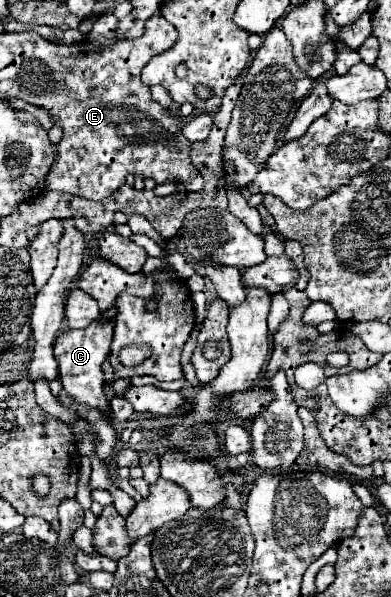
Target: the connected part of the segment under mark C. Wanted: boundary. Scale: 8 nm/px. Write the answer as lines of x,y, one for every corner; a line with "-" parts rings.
103,315
97,317
89,327
79,331
69,331
69,333
63,331
55,339
55,359
59,361
59,377
67,395
73,397
77,403
85,403
101,409
105,417
109,417
111,411
103,393
101,363
109,355
111,339
113,339
113,319
105,319

